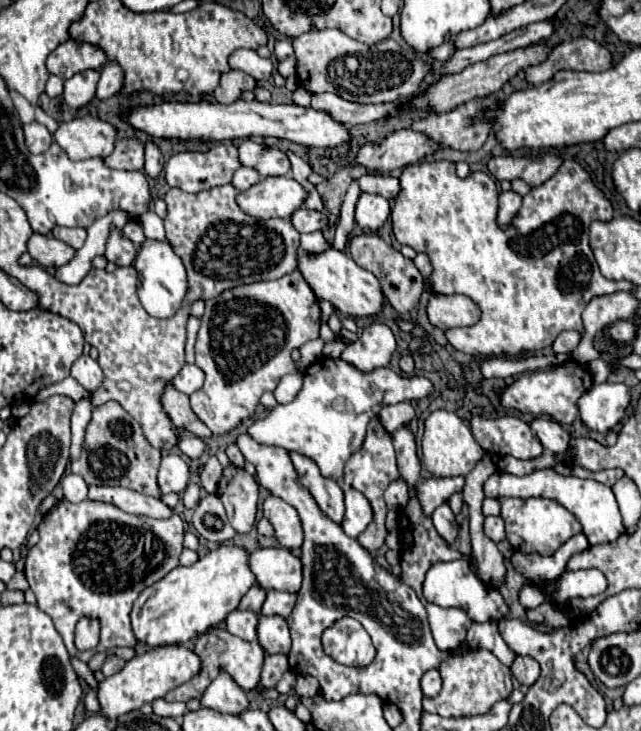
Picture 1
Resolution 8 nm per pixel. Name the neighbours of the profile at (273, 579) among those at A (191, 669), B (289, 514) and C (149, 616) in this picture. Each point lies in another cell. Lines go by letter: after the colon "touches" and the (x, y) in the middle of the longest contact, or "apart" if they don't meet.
A: apart
B: touches (288, 549)
C: touches (250, 569)

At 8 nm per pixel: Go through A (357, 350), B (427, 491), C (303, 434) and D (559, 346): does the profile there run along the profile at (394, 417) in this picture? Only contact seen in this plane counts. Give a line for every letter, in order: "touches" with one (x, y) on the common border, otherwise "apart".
A: apart
B: apart
C: touches (390, 404)
D: apart

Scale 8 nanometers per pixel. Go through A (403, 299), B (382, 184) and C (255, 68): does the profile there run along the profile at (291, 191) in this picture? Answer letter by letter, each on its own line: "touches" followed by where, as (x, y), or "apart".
A: apart
B: apart
C: apart

